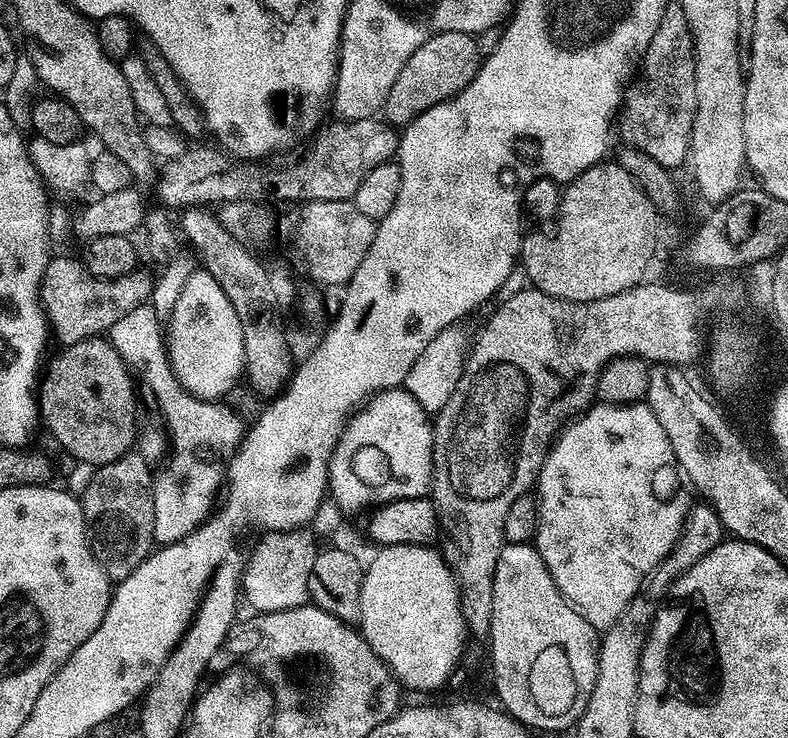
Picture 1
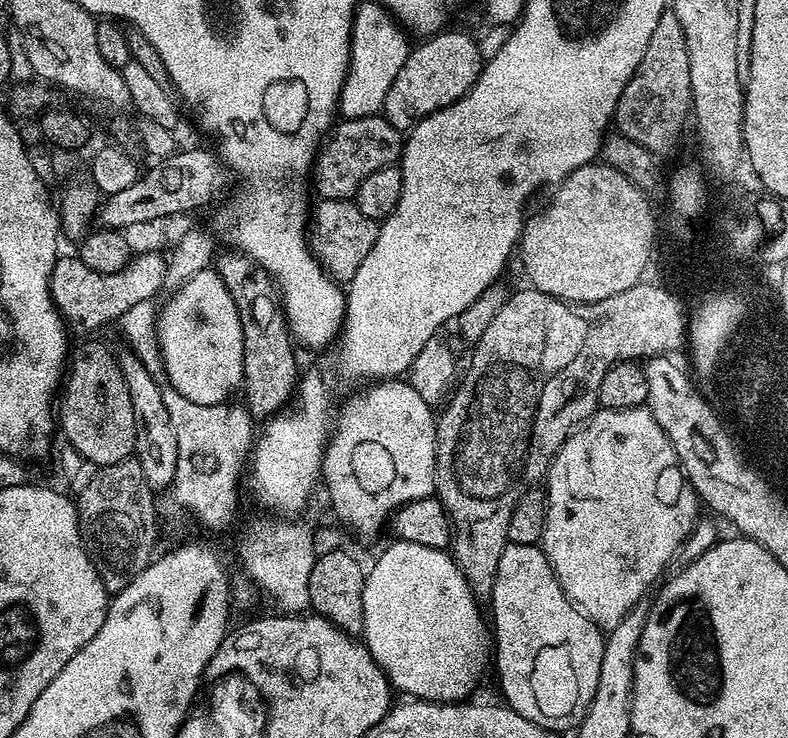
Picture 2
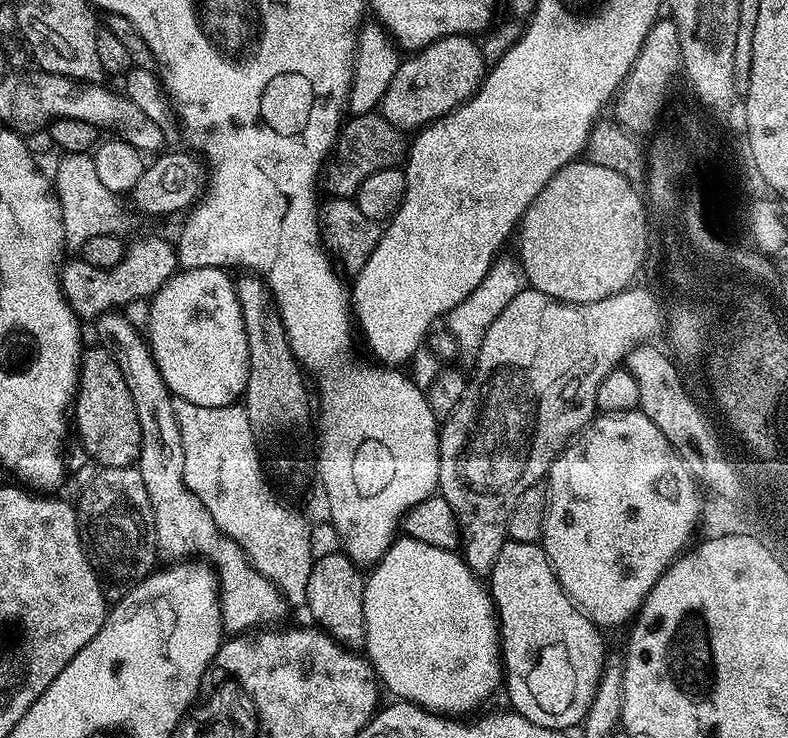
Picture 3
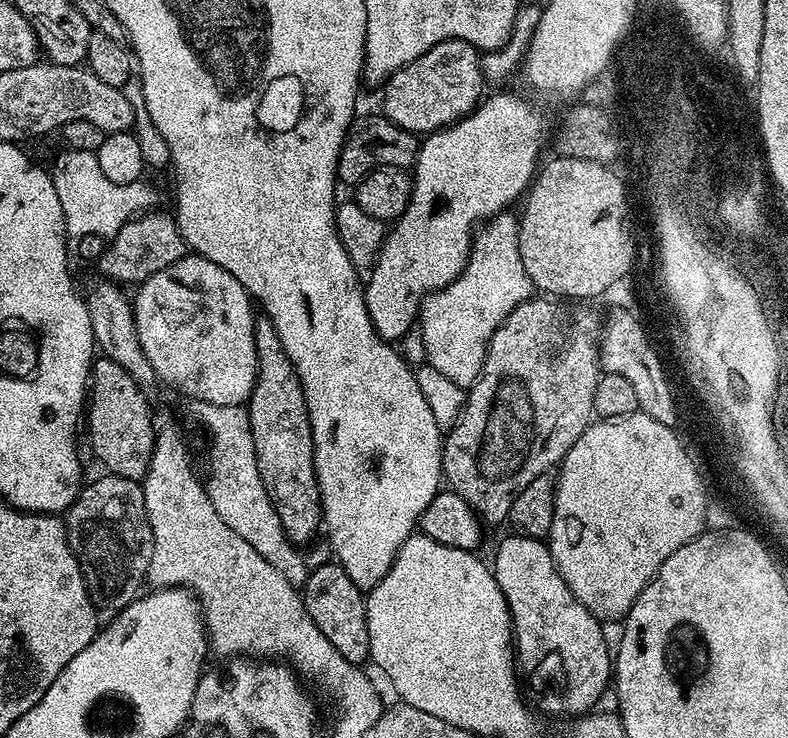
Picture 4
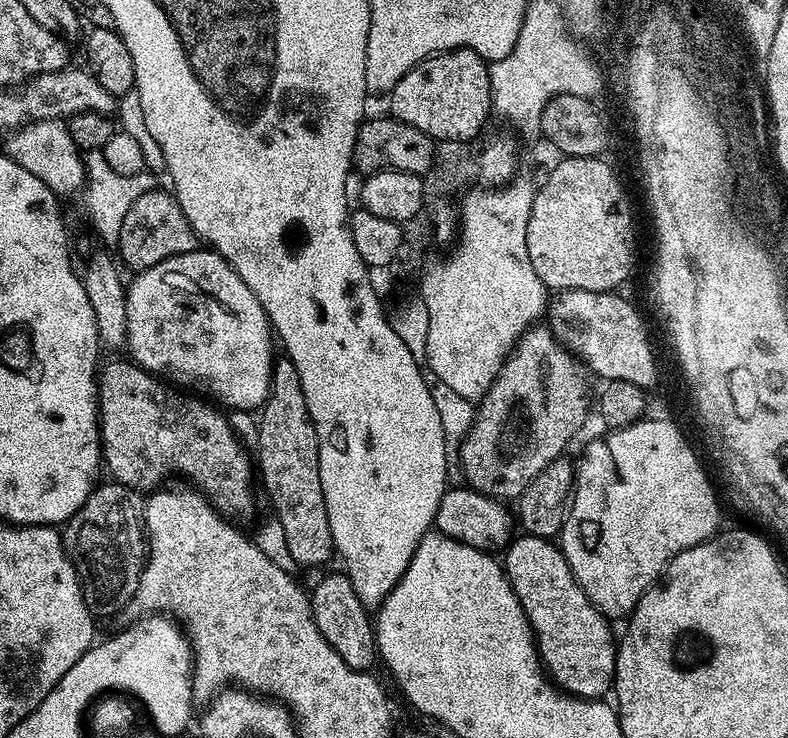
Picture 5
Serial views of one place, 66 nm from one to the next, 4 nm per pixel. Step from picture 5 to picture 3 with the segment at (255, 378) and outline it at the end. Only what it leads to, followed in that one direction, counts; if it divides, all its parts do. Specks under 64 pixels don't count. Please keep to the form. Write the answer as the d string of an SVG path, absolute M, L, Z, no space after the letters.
M185 267L150 298L146 339L152 349L154 362L173 397L185 399L197 406L224 407L235 404L243 397L248 381L246 326L242 322L242 310L233 277L228 276L231 275L223 268Z

